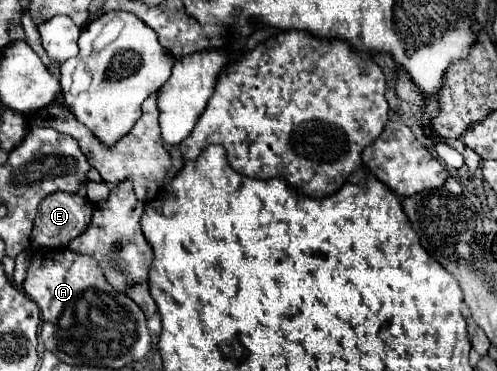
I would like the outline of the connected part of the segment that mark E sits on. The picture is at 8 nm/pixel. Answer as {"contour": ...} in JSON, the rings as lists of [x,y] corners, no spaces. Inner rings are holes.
{"contour":[[[55,192],[41,200],[39,216],[31,234],[33,248],[67,248],[91,222],[89,200],[71,192]]]}

